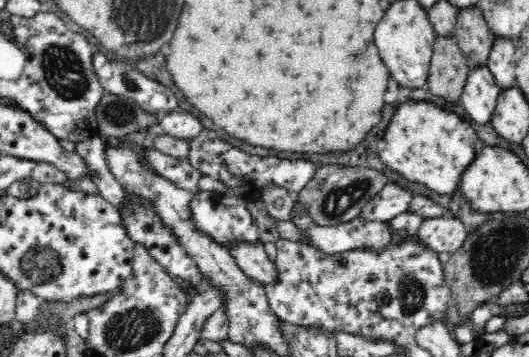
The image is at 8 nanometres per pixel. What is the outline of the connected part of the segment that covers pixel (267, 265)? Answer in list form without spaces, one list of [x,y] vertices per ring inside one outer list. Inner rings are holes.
[[[262,242],[256,244],[256,246],[238,244],[230,250],[230,254],[236,260],[240,269],[262,286],[278,284],[279,269],[268,258]]]

